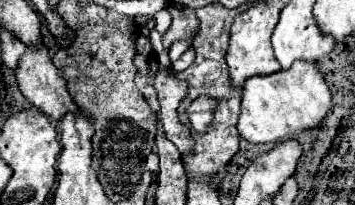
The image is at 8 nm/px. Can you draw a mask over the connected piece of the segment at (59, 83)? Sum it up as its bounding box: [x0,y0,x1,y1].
[16,42,76,120]

